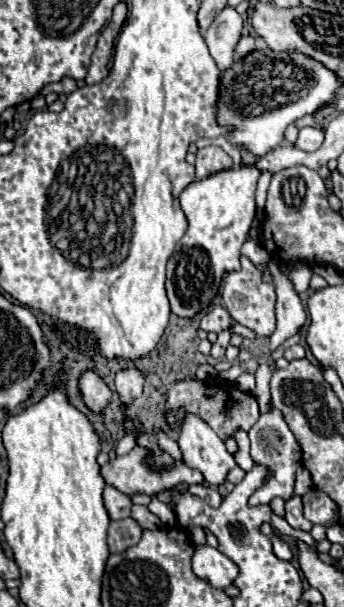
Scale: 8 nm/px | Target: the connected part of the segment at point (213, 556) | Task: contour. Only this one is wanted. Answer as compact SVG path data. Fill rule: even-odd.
M208 544L196 546L194 556L192 556L192 570L198 578L206 580L208 584L220 590L230 586L234 578L238 576L238 566L228 556L224 556L220 550Z

